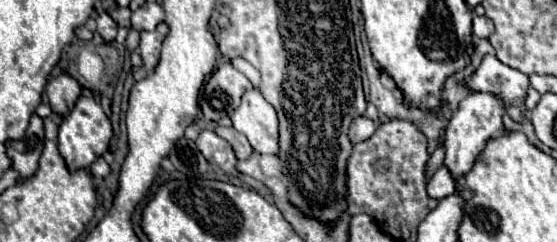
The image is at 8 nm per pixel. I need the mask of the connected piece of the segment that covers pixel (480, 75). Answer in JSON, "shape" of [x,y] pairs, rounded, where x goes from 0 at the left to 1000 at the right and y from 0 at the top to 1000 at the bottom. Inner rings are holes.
{"shape":[[[873,223],[855,298],[837,331],[837,347],[855,380],[898,380],[905,413],[919,413],[919,446],[912,446],[912,471],[923,496],[944,488],[941,446],[934,446],[934,413],[952,355],[948,314],[926,298],[923,281],[912,281],[908,264],[898,264],[890,231]]]}

